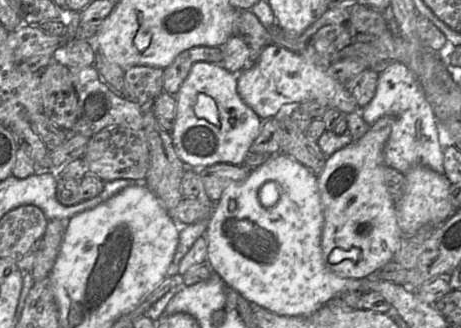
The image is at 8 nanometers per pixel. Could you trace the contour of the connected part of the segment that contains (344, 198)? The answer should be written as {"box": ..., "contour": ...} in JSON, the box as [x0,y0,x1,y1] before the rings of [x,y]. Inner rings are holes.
{"box":[318,116,403,278],"contour":[[[383,116],[373,123],[366,134],[339,149],[326,159],[323,171],[318,175],[324,224],[321,250],[324,265],[343,278],[364,278],[391,261],[403,237],[397,222],[396,205],[392,201],[384,179],[384,148],[394,120]]]}

